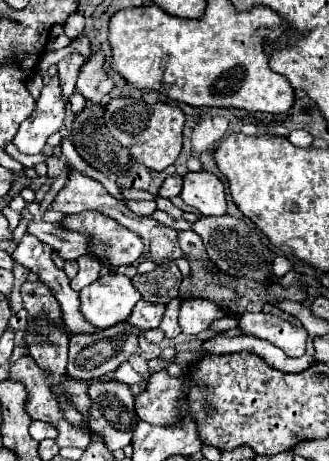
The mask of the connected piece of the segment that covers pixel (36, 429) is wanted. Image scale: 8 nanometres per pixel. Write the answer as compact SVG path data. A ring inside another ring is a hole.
M33 420L32 424L30 424L30 434L32 434L38 442L42 442L42 440L46 440L46 438L56 438L56 428L54 428L52 424L48 424L48 422Z

